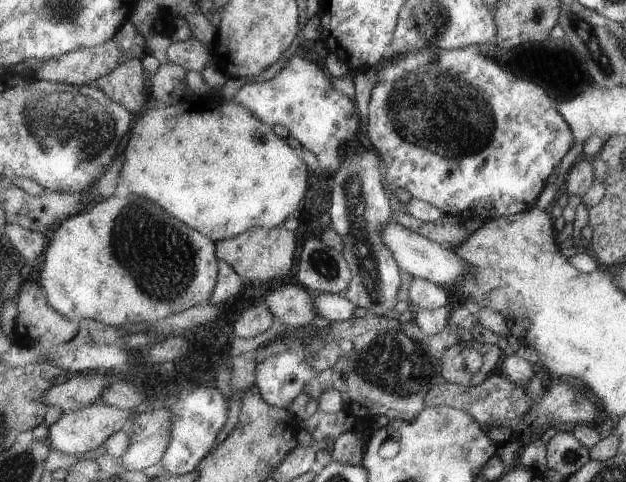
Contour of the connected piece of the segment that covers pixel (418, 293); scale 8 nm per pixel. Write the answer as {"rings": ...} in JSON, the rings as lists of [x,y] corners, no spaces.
{"rings":[[[420,278],[410,284],[410,297],[413,310],[438,309],[449,304],[447,287]]]}

